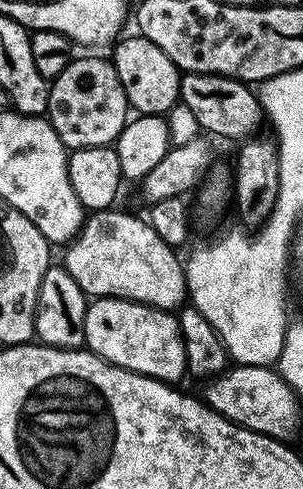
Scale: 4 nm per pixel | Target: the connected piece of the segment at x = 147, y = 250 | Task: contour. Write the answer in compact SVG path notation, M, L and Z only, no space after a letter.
M109 209L107 211L94 211L85 218L83 225L80 226L80 232L74 236L71 243L63 248L64 259L62 265L70 273L70 277L74 277L74 281L78 281L78 285L84 291L85 296L95 297L98 299L129 299L135 303L145 303L151 307L157 307L163 311L175 312L177 309L185 306L188 299L188 276L186 274L185 264L179 259L177 248L170 246L166 241L162 241L158 237L154 229L151 227L149 220L142 217L139 219L136 215L131 215L128 211L116 211L117 209Z

